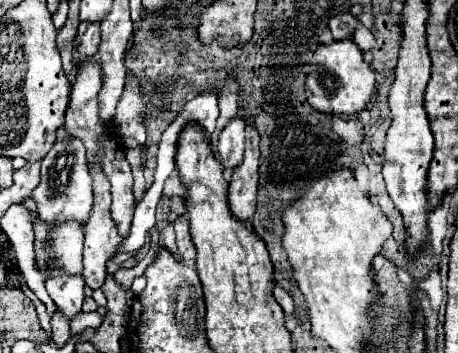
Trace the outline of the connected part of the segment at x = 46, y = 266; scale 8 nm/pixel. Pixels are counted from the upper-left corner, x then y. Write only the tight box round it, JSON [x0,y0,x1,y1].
[36,221,84,273]

